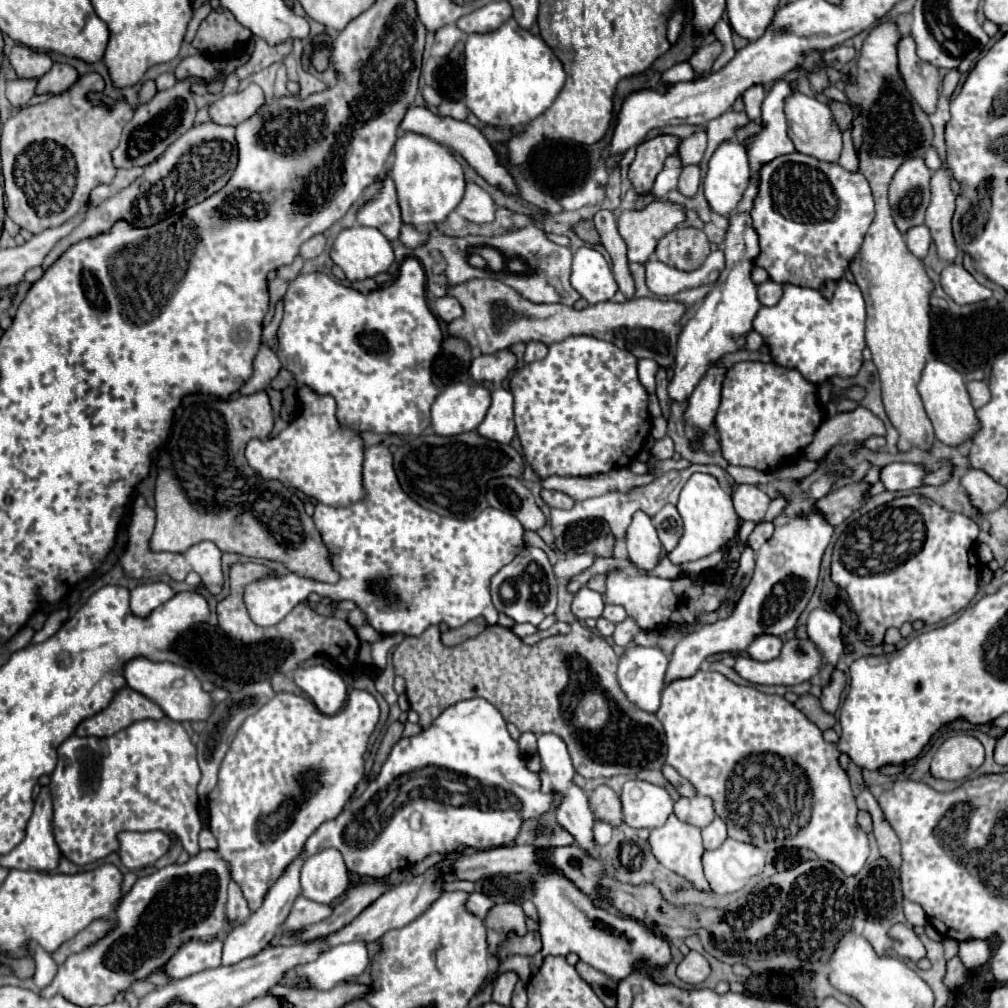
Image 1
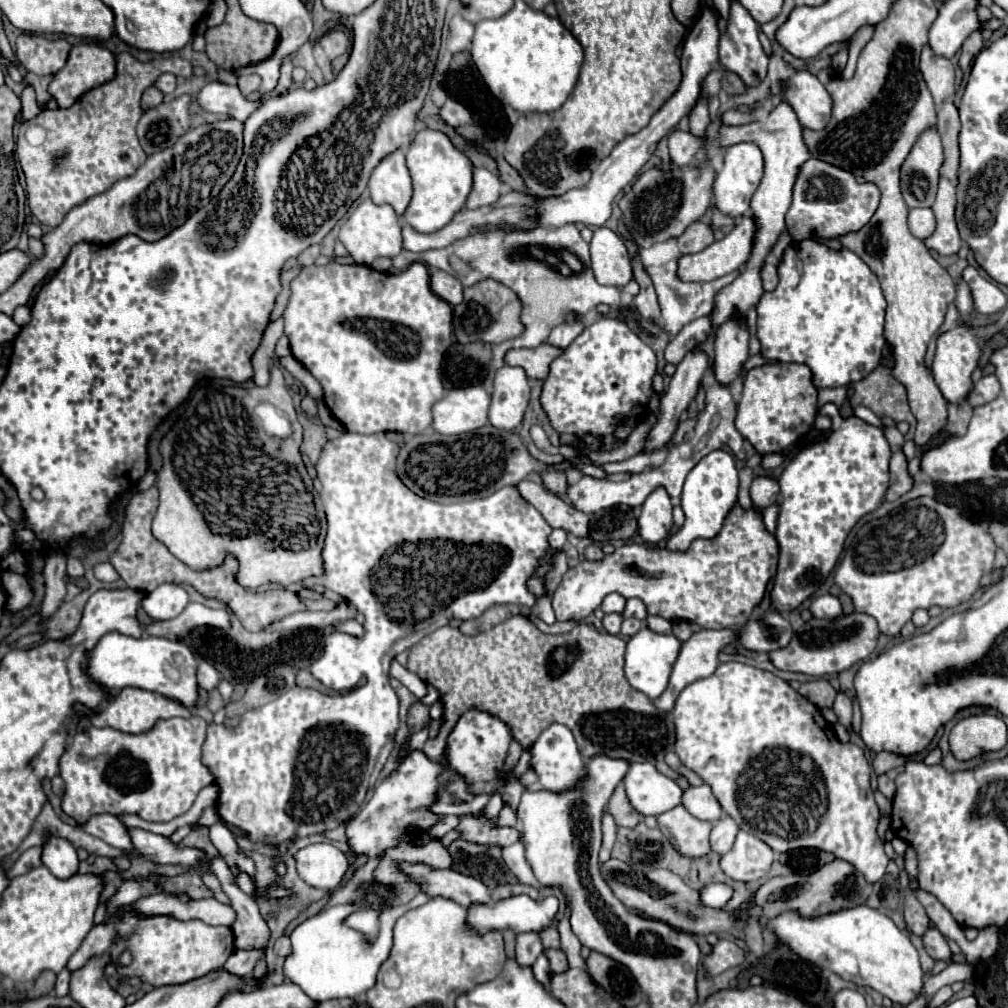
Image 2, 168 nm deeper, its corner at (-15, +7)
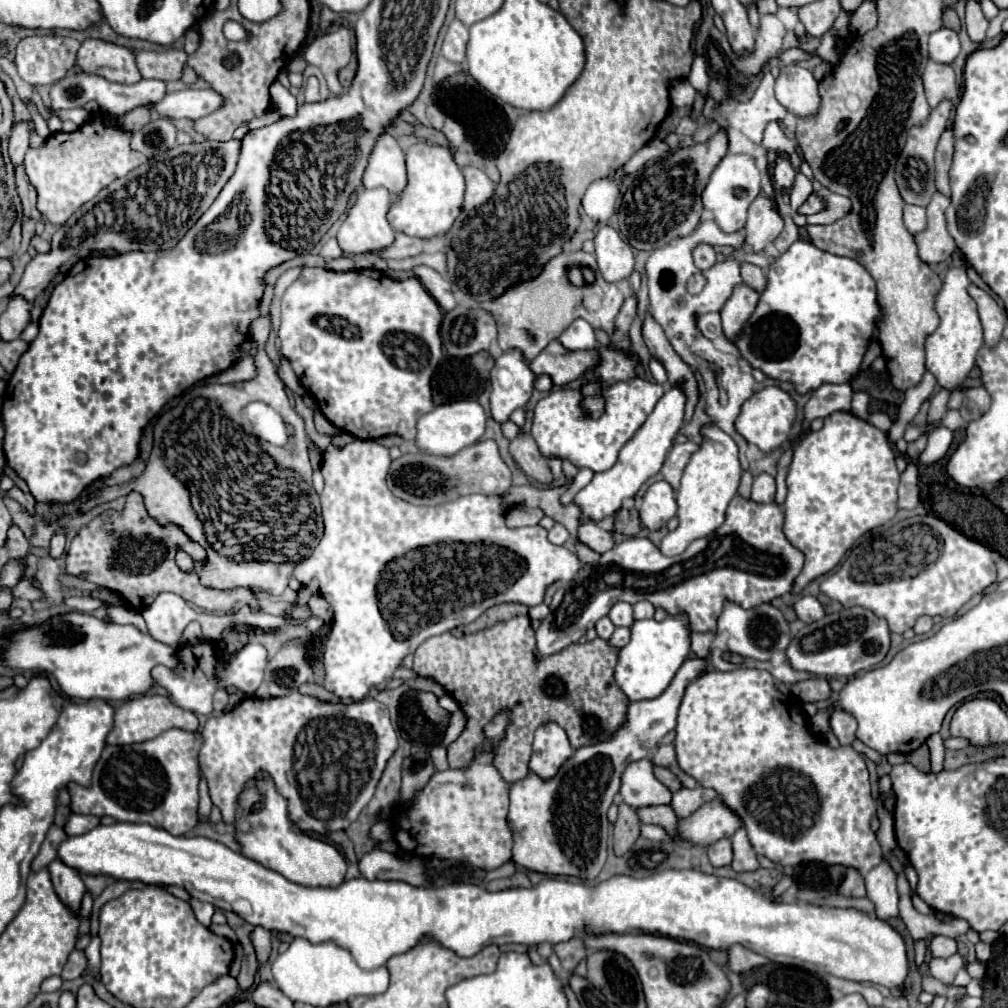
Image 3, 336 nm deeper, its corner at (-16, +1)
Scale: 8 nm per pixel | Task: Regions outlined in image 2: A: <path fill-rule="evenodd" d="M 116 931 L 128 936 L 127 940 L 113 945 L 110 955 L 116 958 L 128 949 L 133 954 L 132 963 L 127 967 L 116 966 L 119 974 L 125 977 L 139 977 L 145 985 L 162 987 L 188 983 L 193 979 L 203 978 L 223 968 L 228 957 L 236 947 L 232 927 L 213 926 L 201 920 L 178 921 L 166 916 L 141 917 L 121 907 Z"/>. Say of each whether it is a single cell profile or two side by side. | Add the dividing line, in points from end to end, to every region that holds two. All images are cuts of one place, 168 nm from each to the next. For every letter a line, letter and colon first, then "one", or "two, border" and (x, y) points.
A: one

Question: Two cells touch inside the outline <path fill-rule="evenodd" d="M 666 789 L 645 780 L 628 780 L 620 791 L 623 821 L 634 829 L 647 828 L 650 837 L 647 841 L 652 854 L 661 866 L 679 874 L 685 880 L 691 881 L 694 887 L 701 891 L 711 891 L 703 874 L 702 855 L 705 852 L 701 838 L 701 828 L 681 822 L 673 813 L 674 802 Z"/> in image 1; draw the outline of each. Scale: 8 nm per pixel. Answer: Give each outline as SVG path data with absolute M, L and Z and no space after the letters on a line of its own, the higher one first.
M628 780L620 791L623 821L634 829L664 826L674 802L666 789L645 780Z
M674 813L667 818L664 826L649 829L650 837L647 841L652 854L661 866L679 874L685 880L691 881L694 887L701 891L711 891L708 881L703 874L702 855L705 852L701 838L701 828L681 822Z

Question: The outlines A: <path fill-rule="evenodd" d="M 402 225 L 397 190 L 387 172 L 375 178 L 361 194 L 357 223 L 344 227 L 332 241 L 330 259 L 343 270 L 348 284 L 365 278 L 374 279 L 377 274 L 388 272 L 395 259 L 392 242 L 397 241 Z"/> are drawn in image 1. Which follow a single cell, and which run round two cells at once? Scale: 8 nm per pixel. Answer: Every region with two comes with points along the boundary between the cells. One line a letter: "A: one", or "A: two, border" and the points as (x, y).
A: two, border (356, 224), (376, 227), (391, 242)

